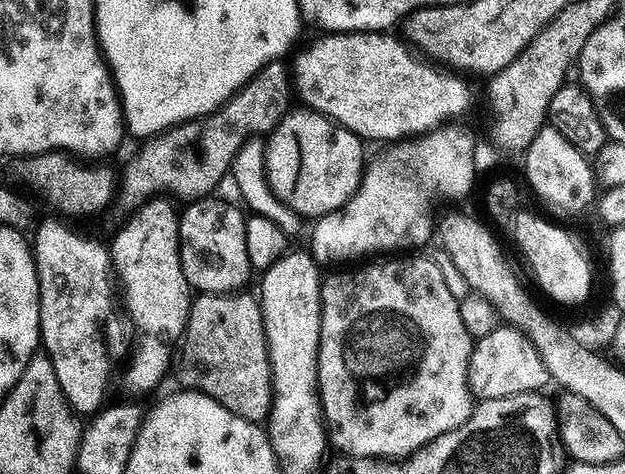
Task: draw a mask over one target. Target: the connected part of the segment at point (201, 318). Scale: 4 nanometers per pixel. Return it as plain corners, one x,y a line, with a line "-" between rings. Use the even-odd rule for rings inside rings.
246,291
232,293
198,293
191,300
190,314
186,329
182,332
180,346
182,354
177,354
178,381
183,390
203,393
216,403
228,407
232,415
262,423
269,418
270,408
274,406
274,372
270,369
270,347
266,342
266,328
262,318
262,302

